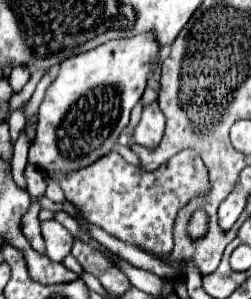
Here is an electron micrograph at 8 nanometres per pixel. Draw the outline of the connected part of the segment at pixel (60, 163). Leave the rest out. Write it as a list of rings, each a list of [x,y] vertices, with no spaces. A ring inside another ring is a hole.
[[[141,34],[135,38],[105,42],[89,52],[67,58],[61,64],[55,82],[47,90],[43,104],[39,106],[39,126],[37,126],[37,136],[29,148],[29,162],[43,168],[49,176],[53,176],[57,172],[63,174],[75,172],[79,168],[97,162],[101,156],[109,154],[117,144],[117,138],[123,132],[123,128],[129,124],[131,110],[147,86],[145,82],[157,62],[157,54],[159,48],[155,44],[153,34]]]

